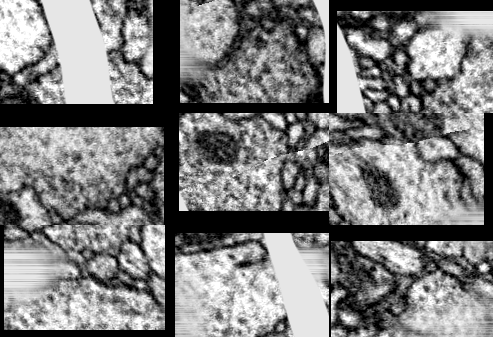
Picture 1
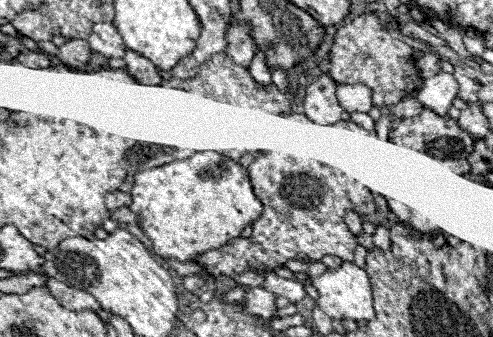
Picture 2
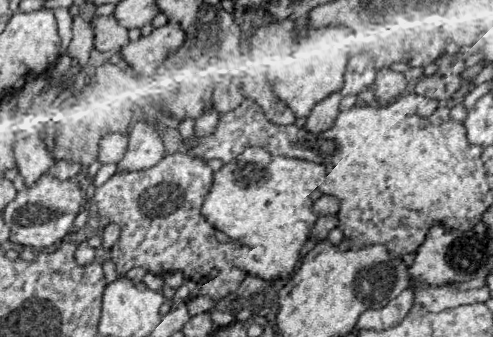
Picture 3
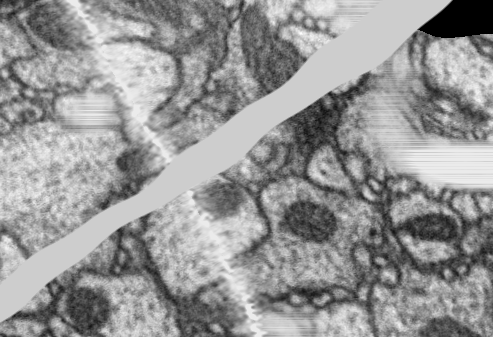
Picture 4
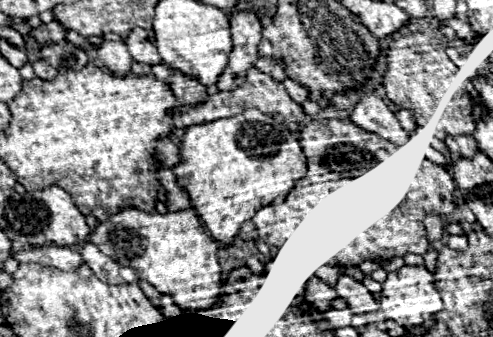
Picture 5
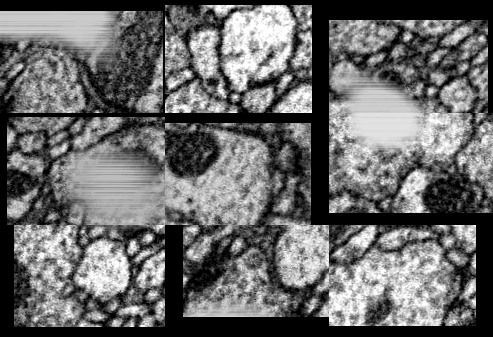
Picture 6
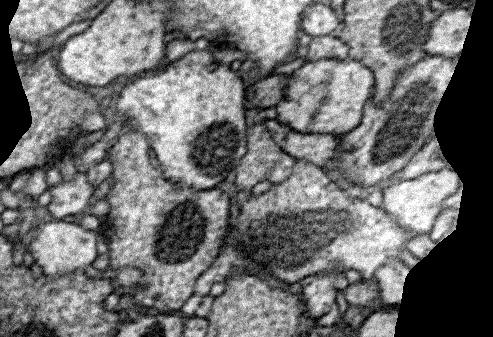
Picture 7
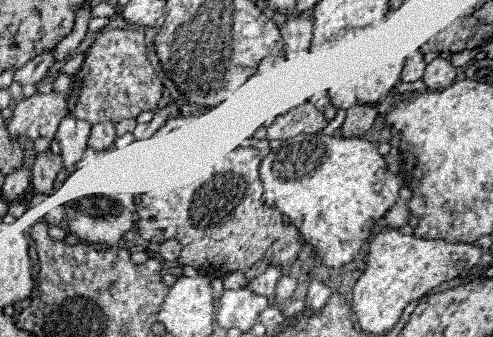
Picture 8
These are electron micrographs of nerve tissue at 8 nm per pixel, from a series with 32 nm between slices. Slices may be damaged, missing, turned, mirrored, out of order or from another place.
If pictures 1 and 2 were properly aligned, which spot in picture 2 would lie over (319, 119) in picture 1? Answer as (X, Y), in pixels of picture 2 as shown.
(405, 109)

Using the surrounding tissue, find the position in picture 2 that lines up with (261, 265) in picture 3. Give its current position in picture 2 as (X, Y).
(186, 250)

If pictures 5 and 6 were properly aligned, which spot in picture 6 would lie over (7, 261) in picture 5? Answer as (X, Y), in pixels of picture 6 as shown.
(452, 239)

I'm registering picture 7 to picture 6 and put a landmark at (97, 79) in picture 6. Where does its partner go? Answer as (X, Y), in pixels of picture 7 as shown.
(275, 268)

